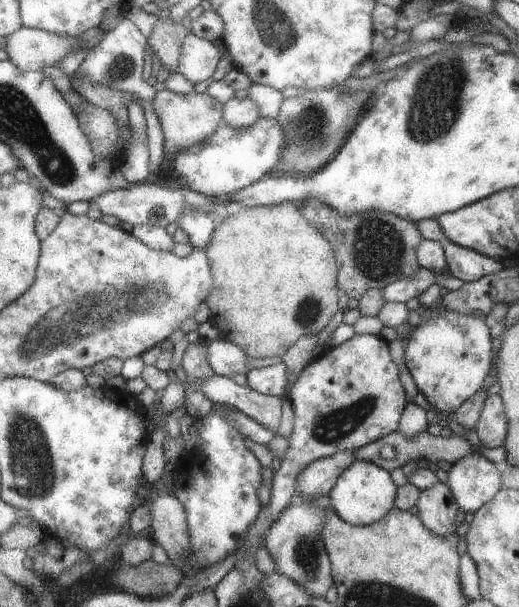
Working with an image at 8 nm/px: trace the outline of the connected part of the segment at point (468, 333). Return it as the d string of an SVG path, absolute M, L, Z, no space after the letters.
M433 283L417 297L424 309L424 322L406 340L404 357L418 392L431 406L429 411L451 419L453 412L483 387L483 379L495 364L495 350L489 334L492 322L487 317L460 315L443 309L440 288Z

